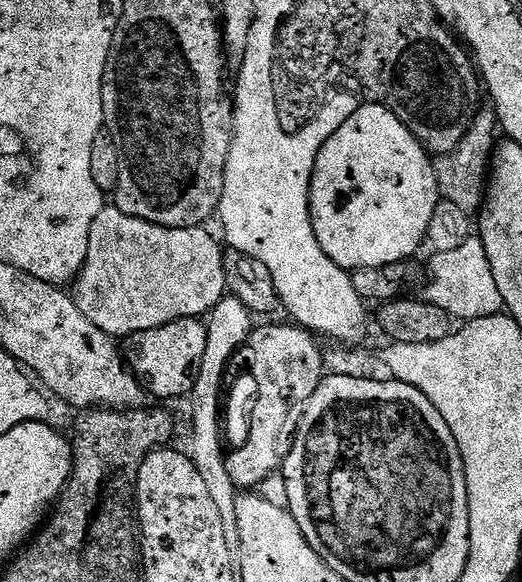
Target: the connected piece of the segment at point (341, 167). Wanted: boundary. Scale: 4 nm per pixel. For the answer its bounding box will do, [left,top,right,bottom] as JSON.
[311,103,441,273]

